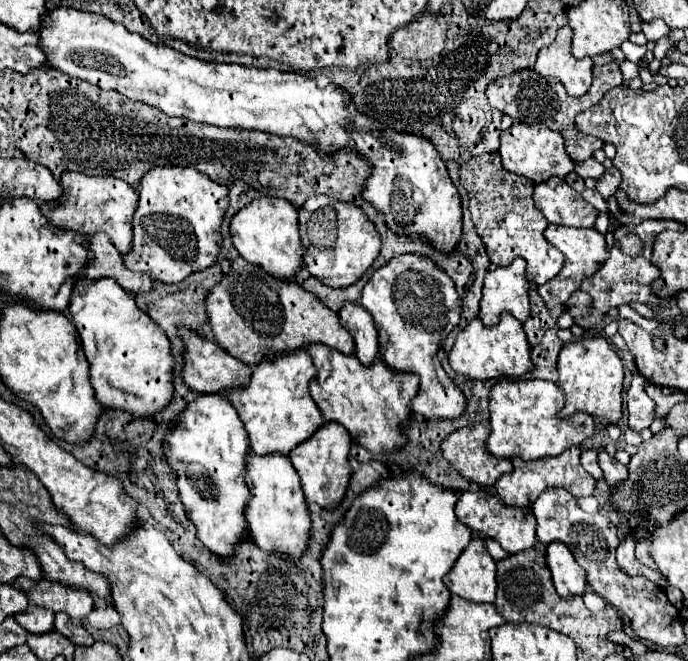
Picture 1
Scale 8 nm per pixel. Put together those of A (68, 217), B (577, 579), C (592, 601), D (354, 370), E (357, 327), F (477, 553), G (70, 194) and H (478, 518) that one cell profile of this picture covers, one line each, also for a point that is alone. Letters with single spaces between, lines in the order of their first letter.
A G
B
C
D
E
F
H

